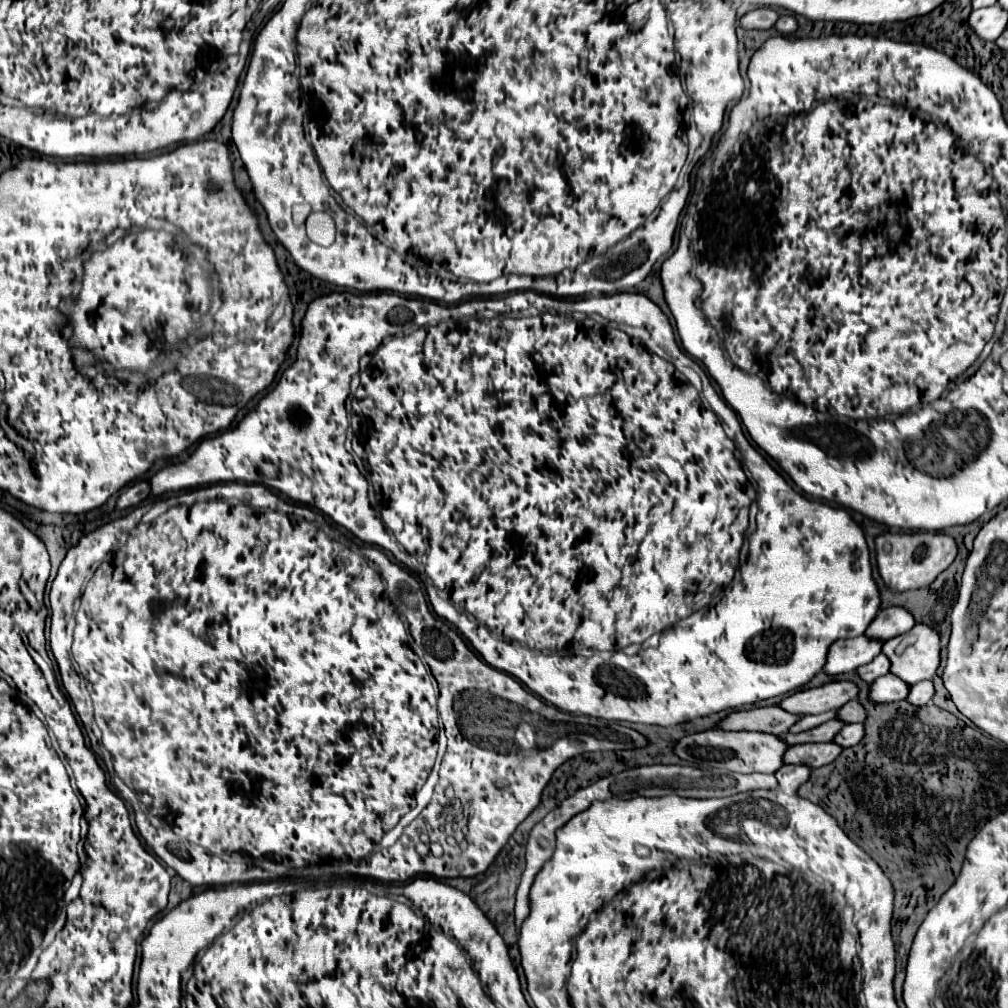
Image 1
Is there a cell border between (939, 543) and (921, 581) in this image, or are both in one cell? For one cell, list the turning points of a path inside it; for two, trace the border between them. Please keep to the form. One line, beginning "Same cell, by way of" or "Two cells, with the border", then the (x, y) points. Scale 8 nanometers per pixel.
Same cell, by way of (929, 562)

